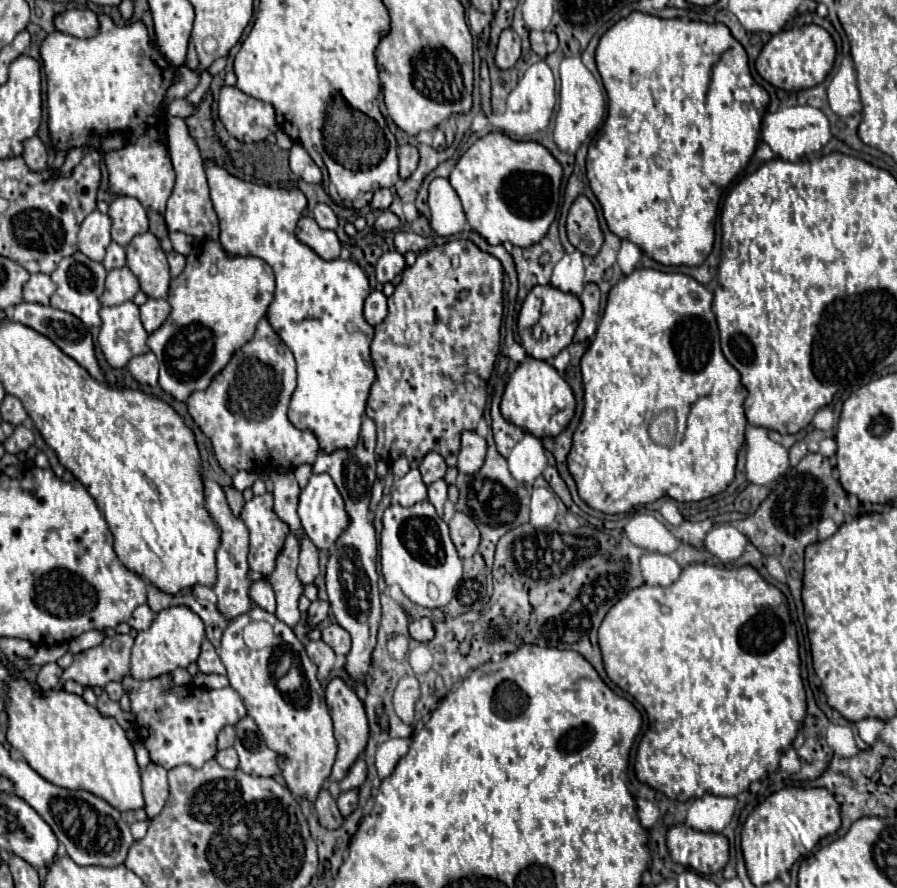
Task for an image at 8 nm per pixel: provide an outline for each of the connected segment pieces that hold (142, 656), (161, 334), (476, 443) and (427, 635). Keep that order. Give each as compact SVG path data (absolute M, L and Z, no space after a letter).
M167 608L157 614L151 628L139 632L135 638L135 646L131 652L131 676L135 680L151 680L161 674L169 674L177 668L187 668L197 660L201 642L205 638L205 626L189 608Z
M203 240L187 256L185 270L171 280L167 302L171 314L165 324L149 334L149 348L159 360L159 384L175 400L187 402L189 394L207 388L237 348L251 340L257 322L273 300L275 278L267 262L255 256L227 256L217 240Z
M463 432L461 434L461 452L457 468L463 474L473 474L483 466L487 442L477 432Z
M421 618L421 620L413 620L409 624L409 636L417 642L429 642L435 632L433 632L433 624L429 618Z

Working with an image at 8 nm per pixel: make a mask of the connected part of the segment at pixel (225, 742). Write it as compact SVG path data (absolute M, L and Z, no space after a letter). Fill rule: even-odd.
M233 726L223 728L223 730L219 732L219 736L217 736L217 750L225 750L225 748L233 746L233 738L235 738L235 734L233 734Z

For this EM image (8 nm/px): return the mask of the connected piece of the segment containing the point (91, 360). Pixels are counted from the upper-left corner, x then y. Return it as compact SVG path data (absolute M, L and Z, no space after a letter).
M21 302L13 308L13 322L25 324L29 328L33 328L35 332L47 336L49 340L53 340L67 356L71 356L77 364L81 364L87 372L91 372L91 376L95 376L97 380L103 380L103 374L99 370L99 364L95 360L95 350L93 350L93 338L89 334L89 330L83 326L83 322L75 316L71 316L69 312L57 310L53 306L43 306L43 304L33 304L33 302Z

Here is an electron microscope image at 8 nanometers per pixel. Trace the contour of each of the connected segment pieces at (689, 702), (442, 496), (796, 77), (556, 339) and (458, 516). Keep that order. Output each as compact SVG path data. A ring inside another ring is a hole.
M689 564L683 568L677 582L671 586L639 586L627 592L603 618L599 626L599 646L603 652L603 664L607 676L627 694L631 694L647 712L649 728L643 734L637 754L635 754L635 776L639 782L663 792L671 800L689 800L703 794L717 796L737 796L747 790L753 780L763 778L767 772L777 770L781 754L791 748L791 742L803 722L805 716L805 690L799 676L799 644L797 632L789 618L787 598L781 590L767 584L753 566L741 568L723 568L723 566L707 566L707 564Z
M437 480L435 484L431 484L427 488L427 496L429 496L429 502L435 506L435 510L439 512L439 516L443 516L443 504L447 500L447 484L445 480Z
M817 24L791 28L771 36L755 60L755 68L763 80L785 92L797 92L821 84L835 62L835 42L827 30Z
M539 286L533 288L519 312L517 318L517 332L521 338L521 346L525 348L527 356L537 360L551 360L561 352L565 346L572 343L575 328L581 318L581 302L573 294L559 292L553 286Z
M455 512L455 516L449 520L449 530L459 558L471 558L479 546L479 530L475 522L467 514Z

